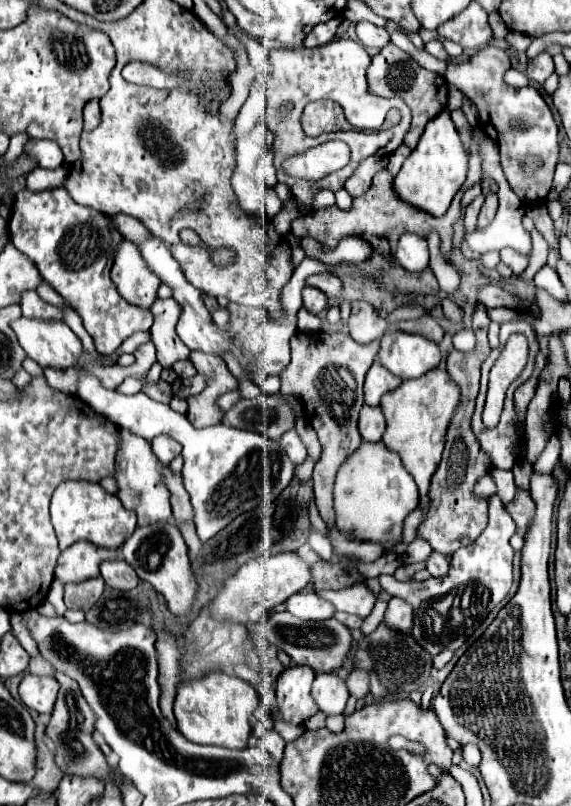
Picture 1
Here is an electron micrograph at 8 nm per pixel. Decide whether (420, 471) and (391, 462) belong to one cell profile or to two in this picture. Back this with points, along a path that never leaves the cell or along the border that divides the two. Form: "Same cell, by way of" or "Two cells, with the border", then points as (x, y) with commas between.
Two cells, with the border (382, 441), (389, 451), (397, 453), (401, 457), (405, 469), (415, 480), (419, 490), (419, 504), (404, 520), (403, 542)

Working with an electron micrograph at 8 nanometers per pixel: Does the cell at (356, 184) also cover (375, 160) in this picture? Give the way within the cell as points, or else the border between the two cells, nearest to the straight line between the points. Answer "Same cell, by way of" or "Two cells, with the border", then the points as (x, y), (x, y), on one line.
Same cell, by way of (364, 171)

